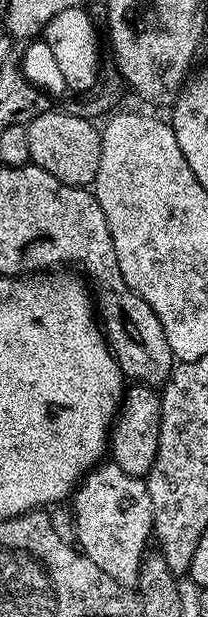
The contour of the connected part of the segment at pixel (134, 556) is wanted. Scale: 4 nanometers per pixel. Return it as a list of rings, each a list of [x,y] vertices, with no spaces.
[[[101,462],[76,486],[70,505],[76,511],[76,540],[81,552],[119,584],[135,585],[140,564],[154,536],[148,485],[139,476],[126,474],[118,465]]]

